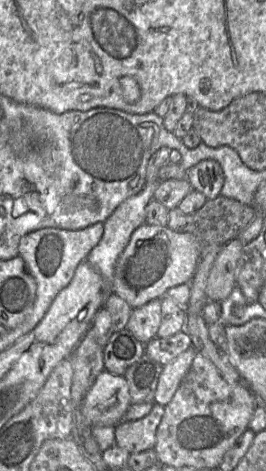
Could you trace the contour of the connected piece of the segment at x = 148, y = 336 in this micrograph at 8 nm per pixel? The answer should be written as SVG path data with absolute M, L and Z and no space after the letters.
M153 299L132 310L126 329L143 344L157 337L161 323L161 299Z

